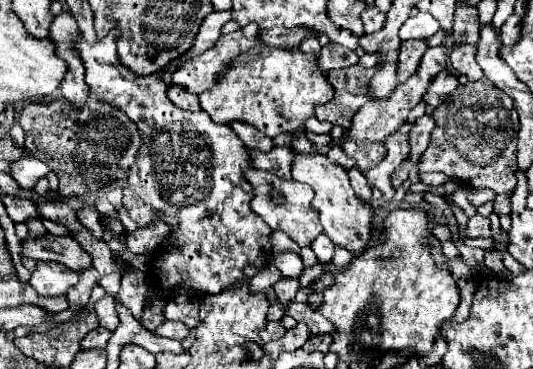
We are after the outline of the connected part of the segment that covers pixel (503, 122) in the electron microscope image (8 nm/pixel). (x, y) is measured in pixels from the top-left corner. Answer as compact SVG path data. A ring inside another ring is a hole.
M489 79L469 81L459 85L449 99L433 113L435 129L431 133L429 147L419 157L419 173L439 171L449 179L469 183L471 189L493 189L493 211L497 215L511 215L511 195L515 181L513 171L517 167L517 111L513 101L493 87Z

